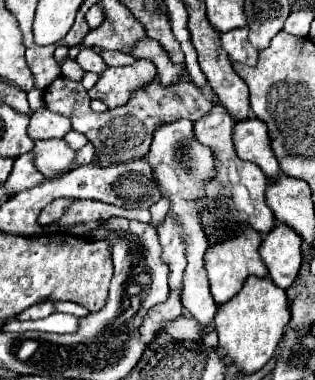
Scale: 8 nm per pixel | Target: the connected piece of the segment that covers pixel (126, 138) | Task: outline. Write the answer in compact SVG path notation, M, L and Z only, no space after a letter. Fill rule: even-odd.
M186 74L186 78L174 82L174 86L164 86L154 78L146 88L142 86L134 90L132 98L122 106L106 112L94 112L90 108L88 92L81 82L58 76L46 90L44 90L44 102L46 108L52 112L60 112L72 120L72 130L86 134L86 138L96 148L96 160L94 164L102 162L124 162L126 158L140 158L148 154L154 126L160 122L170 122L178 118L188 118L192 122L200 120L206 112L209 112L214 103L205 95Z

